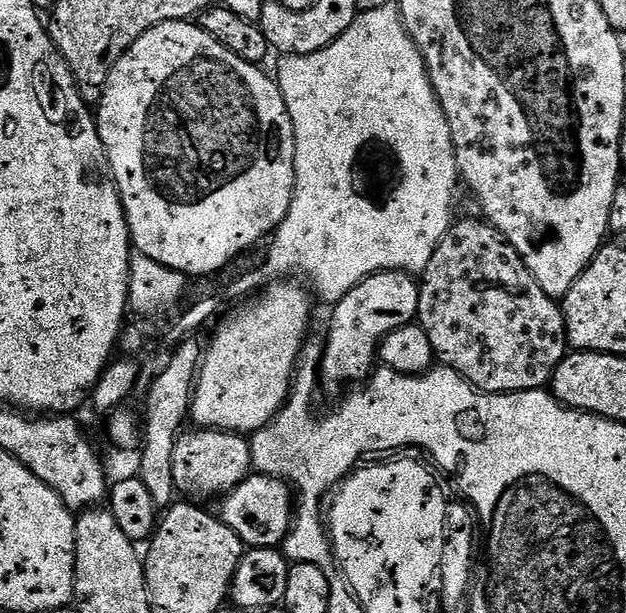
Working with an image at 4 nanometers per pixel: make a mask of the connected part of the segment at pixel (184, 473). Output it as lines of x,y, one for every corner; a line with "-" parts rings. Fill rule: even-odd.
185,431
174,446
172,473
177,493
185,492
188,495
185,497
204,501
211,496
220,498
225,492
232,492
253,471
251,443
243,435
234,432
192,431
196,432

